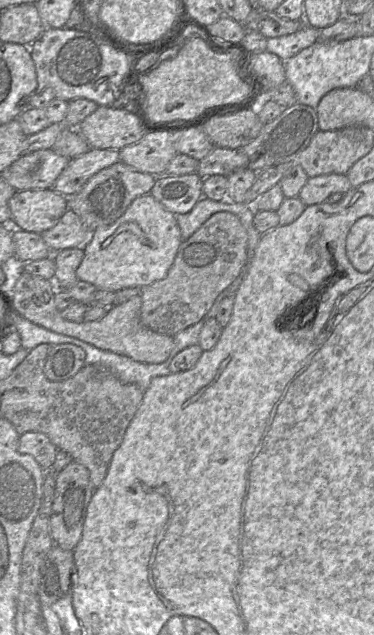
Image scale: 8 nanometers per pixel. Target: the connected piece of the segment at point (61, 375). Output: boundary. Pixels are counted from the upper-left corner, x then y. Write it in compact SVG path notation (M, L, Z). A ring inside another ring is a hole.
M74 344L52 345L44 365L44 374L51 381L65 381L86 366L85 358L84 350Z

